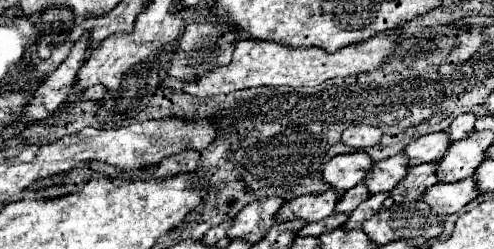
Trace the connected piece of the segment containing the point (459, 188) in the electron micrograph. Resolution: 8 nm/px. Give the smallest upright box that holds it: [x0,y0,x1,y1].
[422,178,478,214]

